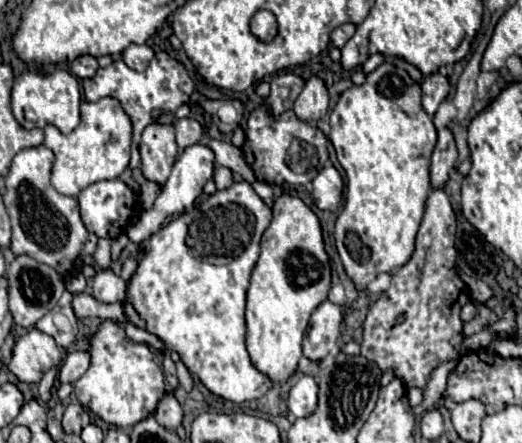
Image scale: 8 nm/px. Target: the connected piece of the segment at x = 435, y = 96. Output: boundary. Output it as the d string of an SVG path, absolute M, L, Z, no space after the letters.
M434 73L426 77L426 81L422 83L422 107L430 117L434 117L438 105L448 97L448 91L450 83L444 75Z

